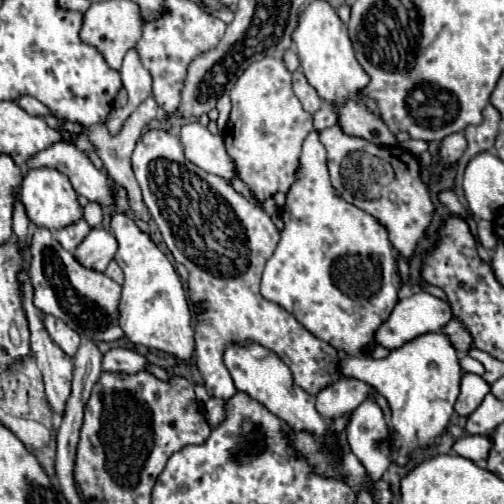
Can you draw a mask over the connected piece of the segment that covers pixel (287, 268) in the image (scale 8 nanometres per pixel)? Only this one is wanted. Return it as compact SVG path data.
M312 130L302 146L300 168L294 184L288 190L286 204L280 210L284 220L282 238L268 258L260 292L266 300L286 308L306 330L316 338L332 344L336 350L358 352L374 336L374 330L388 318L398 302L398 290L402 286L398 276L398 262L388 238L388 230L374 216L338 198L326 166L326 150L318 140L318 132Z

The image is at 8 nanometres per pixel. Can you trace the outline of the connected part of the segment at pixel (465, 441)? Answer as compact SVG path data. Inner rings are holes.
M468 434L468 436L458 438L458 440L454 442L452 450L454 450L458 456L462 456L462 458L468 458L468 460L472 460L472 462L480 462L480 460L484 460L484 458L488 456L488 452L490 452L490 440L488 440L486 436L472 436L472 434Z

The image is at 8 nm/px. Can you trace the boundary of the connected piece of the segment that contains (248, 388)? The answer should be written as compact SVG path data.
M232 340L224 350L224 364L240 392L246 392L250 398L258 400L262 406L266 406L272 414L276 414L290 430L310 430L318 436L326 434L326 420L320 418L320 414L314 408L314 396L300 390L300 386L294 384L290 368L272 354L272 350L252 342L252 340Z

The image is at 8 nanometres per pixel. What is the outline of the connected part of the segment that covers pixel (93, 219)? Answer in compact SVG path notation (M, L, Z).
M88 202L88 206L84 208L84 220L88 222L90 228L96 228L102 222L102 210L100 210L100 206L94 204L94 202Z

